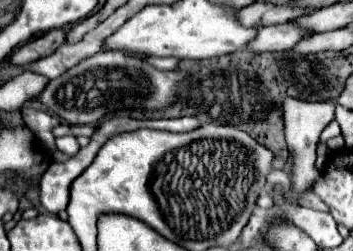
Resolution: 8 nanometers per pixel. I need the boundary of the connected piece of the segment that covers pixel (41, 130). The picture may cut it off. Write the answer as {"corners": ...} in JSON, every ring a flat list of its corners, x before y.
{"corners":[[23,108,21,114,23,114,25,126,29,126,29,128,35,132,37,140,39,140,49,152,55,152,55,142,53,142,55,138,53,138,53,134,51,134,51,128,57,126,61,120,59,120,55,114,47,112,47,110,29,110,29,108]]}

